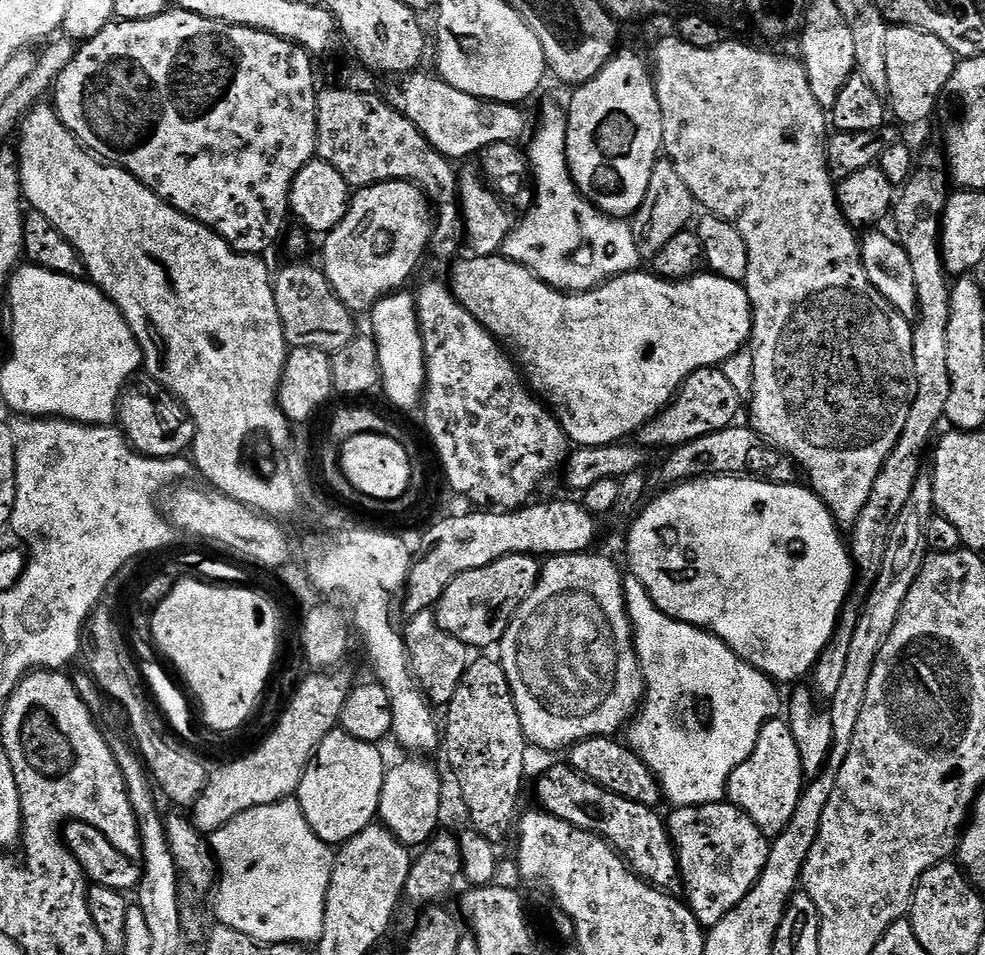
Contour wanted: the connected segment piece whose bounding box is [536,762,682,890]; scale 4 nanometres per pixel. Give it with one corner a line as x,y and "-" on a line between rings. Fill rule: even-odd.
564,762
541,774
536,784
536,800
543,811
557,816
562,822
570,822
576,828
595,832
607,840
627,860
629,868
636,875
643,876
649,884
665,890
681,887
676,848
672,845
672,837
668,835
668,825
662,816
660,820
661,813
657,809
630,802
630,798
622,798
598,786

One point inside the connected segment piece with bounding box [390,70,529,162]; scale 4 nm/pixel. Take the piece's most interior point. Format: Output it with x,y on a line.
457,124

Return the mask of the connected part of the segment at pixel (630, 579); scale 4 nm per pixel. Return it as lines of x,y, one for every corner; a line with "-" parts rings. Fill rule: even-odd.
628,574
624,578
624,600
628,604
628,617
632,623
632,635
636,642
636,653
640,669
644,675
646,699
638,715
631,721
627,729
626,743
633,752
638,753
642,762
650,766
650,770
658,778
660,791
676,808
699,808
701,804
719,804
725,799
728,779
754,750
758,742
758,734
762,734
762,726
773,719
776,712
781,711
782,696
776,693
777,685
765,672
750,666
726,642
705,632
703,628
695,628
692,624
684,624
667,616
650,598
646,586
638,582
638,578
-
685,692
689,698
703,702
708,712
716,712
716,728
712,728
712,736
708,736
708,748
680,748
680,740
676,740
676,724
672,724
672,704
676,704
676,696

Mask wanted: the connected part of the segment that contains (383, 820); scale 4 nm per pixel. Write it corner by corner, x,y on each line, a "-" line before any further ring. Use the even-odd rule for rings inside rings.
408,758
396,764
384,773
384,785
380,795
379,823
416,850
427,845
437,835
440,824
440,807
444,804
444,784
440,781
440,772
428,758
-
437,827
437,828
436,828
-
420,844
420,845
419,845
-
417,847
417,848
416,848

